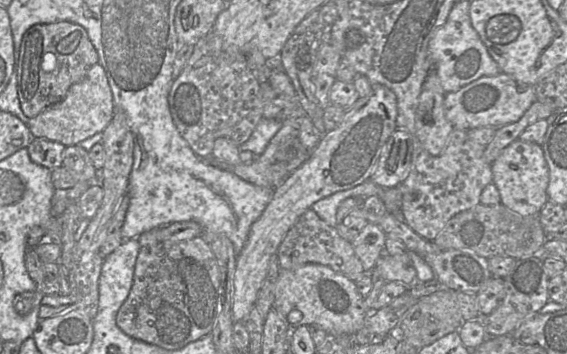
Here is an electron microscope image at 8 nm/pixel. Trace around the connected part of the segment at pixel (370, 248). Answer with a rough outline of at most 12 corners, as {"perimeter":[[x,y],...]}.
{"perimeter":[[368,223],[351,241],[365,270],[384,253],[387,235]]}

